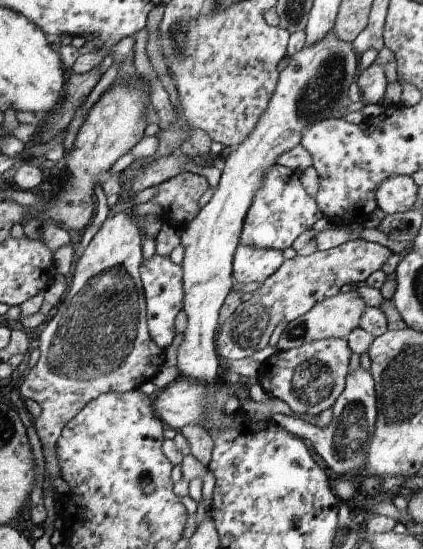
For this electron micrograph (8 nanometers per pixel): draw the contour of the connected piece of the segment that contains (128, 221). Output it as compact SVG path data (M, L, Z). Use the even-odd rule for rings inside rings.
M128 210L108 215L94 235L74 269L74 277L70 288L67 289L66 297L61 301L58 312L40 333L40 357L36 365L26 375L24 382L19 387L24 399L32 399L41 407L40 415L33 419L33 425L37 429L40 443L43 447L45 458L44 484L44 507L48 513L48 520L54 521L60 516L56 511L56 496L52 483L61 475L60 465L56 459L56 443L63 433L64 426L75 415L84 409L87 403L104 393L124 393L132 389L139 389L140 385L151 381L164 367L166 352L156 345L152 339L150 329L146 329L146 303L144 289L142 289L142 235L136 227L138 217L128 213Z

